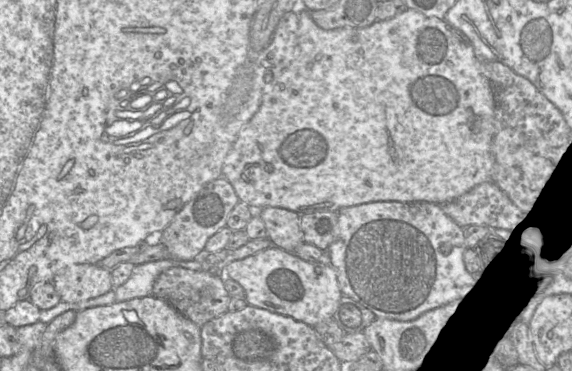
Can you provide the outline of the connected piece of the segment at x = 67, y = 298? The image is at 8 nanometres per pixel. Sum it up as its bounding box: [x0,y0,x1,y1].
[52,264,113,303]

